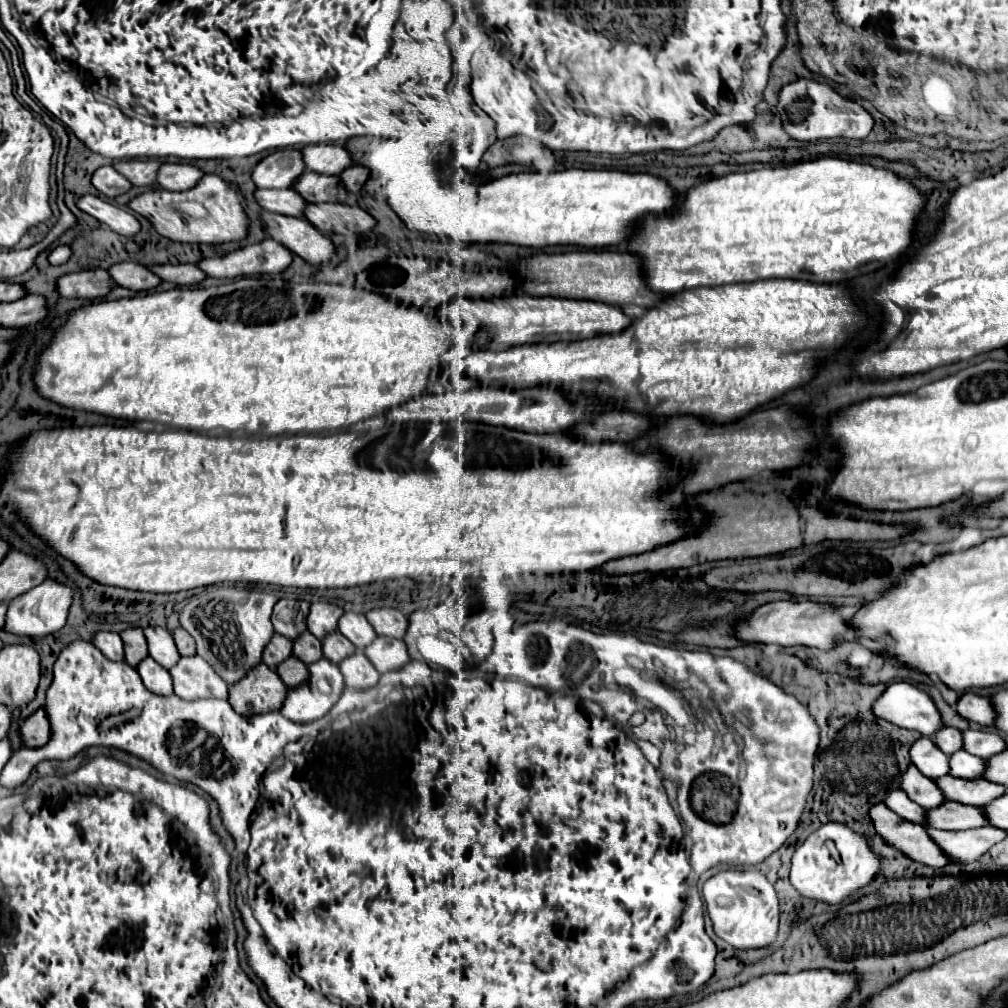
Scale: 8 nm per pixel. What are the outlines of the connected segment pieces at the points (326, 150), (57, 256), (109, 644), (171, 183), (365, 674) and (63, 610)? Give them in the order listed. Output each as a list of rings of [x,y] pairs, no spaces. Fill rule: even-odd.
[[[332,144],[306,146],[306,148],[302,148],[302,154],[306,156],[306,166],[318,174],[336,174],[338,176],[354,164],[352,156],[346,148],[332,146]]]
[[[56,246],[56,248],[50,252],[50,256],[48,256],[50,264],[66,264],[70,258],[72,258],[70,246]]]
[[[98,632],[92,640],[106,658],[110,660],[124,660],[124,644],[120,640],[120,634],[116,632]]]
[[[162,164],[158,170],[158,184],[166,190],[190,190],[204,172],[192,164]]]
[[[356,650],[352,656],[342,660],[340,662],[340,672],[344,674],[344,684],[352,686],[352,688],[358,688],[358,690],[374,686],[380,678],[374,664],[366,658],[366,654],[362,650]]]
[[[44,580],[36,588],[8,602],[8,618],[4,628],[18,636],[46,636],[58,632],[68,622],[68,612],[74,600],[74,590],[58,580]]]

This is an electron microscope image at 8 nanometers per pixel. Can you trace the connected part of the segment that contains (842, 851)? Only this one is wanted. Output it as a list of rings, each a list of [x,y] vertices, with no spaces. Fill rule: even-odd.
[[[828,822],[816,832],[812,832],[806,842],[794,852],[792,868],[790,868],[790,884],[796,892],[810,900],[820,900],[824,904],[840,904],[842,900],[850,898],[858,890],[876,882],[882,872],[882,856],[874,852],[864,834],[854,832],[842,822]],[[826,842],[834,842],[838,850],[838,858],[832,858]]]

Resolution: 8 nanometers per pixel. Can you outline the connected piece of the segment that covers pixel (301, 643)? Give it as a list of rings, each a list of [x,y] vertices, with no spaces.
[[[306,630],[306,632],[302,632],[302,636],[298,636],[294,640],[292,654],[296,658],[300,658],[304,664],[312,664],[312,662],[322,658],[322,642]]]

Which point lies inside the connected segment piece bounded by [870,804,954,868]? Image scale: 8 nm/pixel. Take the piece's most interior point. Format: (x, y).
(913, 840)

